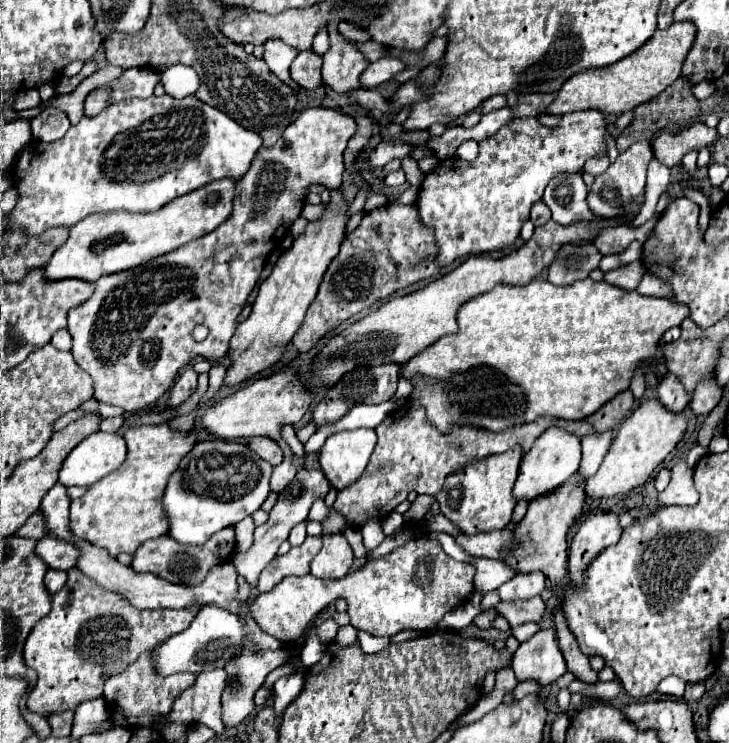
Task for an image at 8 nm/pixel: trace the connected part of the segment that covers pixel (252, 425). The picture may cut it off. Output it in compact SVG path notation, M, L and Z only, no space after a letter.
M286 370L286 372L272 374L268 378L260 378L248 386L242 386L234 394L208 406L202 416L202 428L220 440L242 440L242 438L246 440L250 436L268 436L282 448L283 460L292 462L293 452L281 437L282 424L298 422L308 412L310 402L312 396L296 380L296 372Z

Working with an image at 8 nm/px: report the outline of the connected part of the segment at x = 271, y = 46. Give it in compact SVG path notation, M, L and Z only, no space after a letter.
M268 40L264 44L264 60L268 64L268 68L282 80L286 82L295 92L299 91L299 86L291 79L290 64L296 58L298 50L292 50L292 46L280 42L280 40Z

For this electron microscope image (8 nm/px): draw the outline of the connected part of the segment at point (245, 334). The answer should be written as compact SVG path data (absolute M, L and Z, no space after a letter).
M326 206L324 214L316 222L308 222L304 234L294 240L292 248L282 254L276 262L272 274L260 284L258 298L252 306L252 314L238 326L230 346L232 346L232 364L226 372L226 384L234 386L252 374L266 370L282 358L282 348L292 340L300 328L308 306L312 304L322 274L326 272L330 260L338 254L340 242L344 238L344 228L348 222L348 210L336 212Z

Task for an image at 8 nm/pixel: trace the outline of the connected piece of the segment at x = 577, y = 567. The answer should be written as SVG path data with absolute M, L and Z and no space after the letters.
M598 512L590 514L586 522L578 528L570 544L568 556L568 574L574 582L582 580L582 572L606 546L612 546L620 540L622 526L616 512Z

